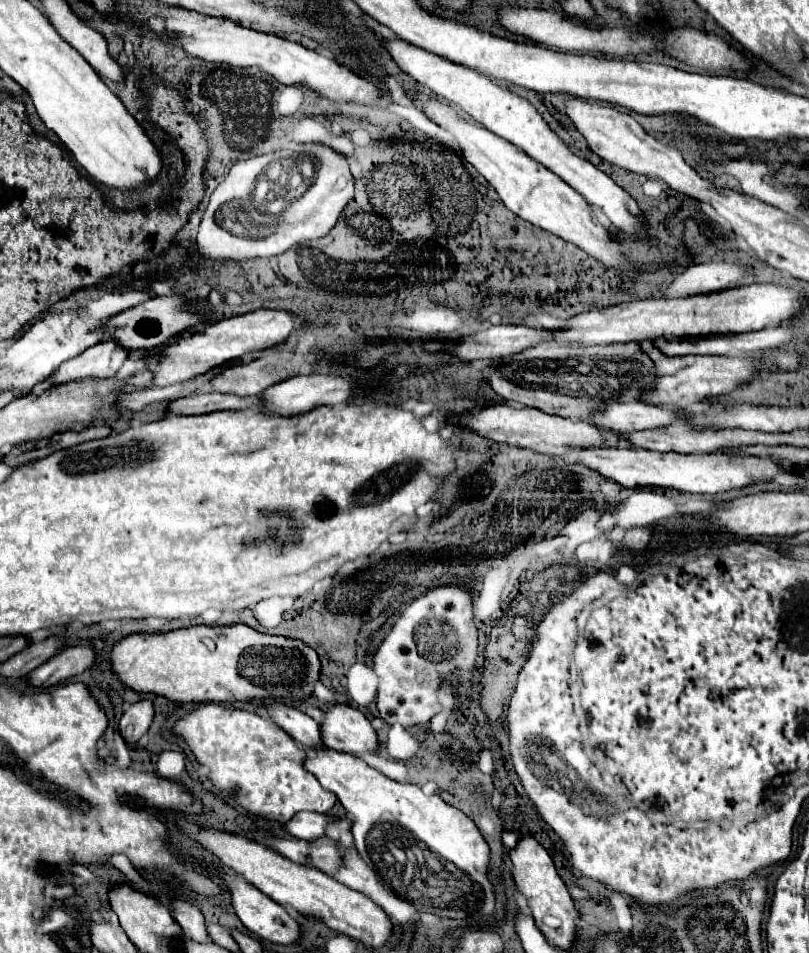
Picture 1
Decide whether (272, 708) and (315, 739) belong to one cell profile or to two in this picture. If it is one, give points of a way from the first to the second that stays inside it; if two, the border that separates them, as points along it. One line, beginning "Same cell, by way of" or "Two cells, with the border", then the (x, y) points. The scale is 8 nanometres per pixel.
Same cell, by way of (291, 724), (308, 727)

